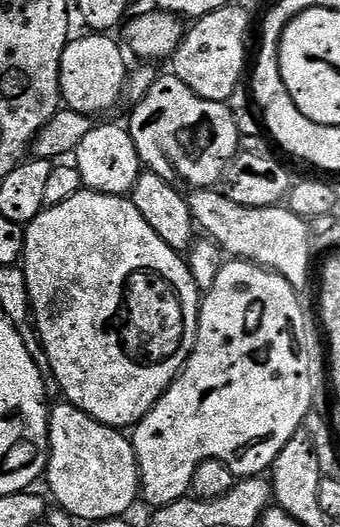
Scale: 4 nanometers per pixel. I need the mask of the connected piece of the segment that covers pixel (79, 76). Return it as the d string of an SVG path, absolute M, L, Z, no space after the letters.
M89 32L86 35L86 38L74 37L67 42L58 84L61 86L61 101L68 109L80 114L98 116L104 110L111 109L117 101L122 101L127 81L126 51L122 43L117 43L108 33Z

